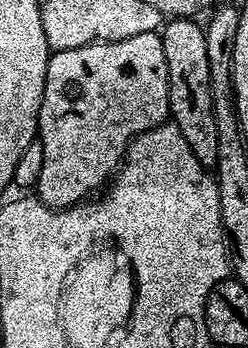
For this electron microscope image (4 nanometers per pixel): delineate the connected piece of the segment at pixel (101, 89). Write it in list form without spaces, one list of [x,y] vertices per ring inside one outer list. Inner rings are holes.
[[[159,31],[134,34],[134,38],[101,40],[94,44],[78,46],[74,50],[52,52],[47,57],[44,66],[44,93],[42,94],[42,102],[38,105],[38,139],[42,142],[42,154],[44,157],[42,158],[42,174],[38,174],[38,182],[34,186],[35,195],[41,202],[51,208],[71,208],[74,204],[87,201],[93,194],[99,193],[116,175],[123,161],[124,153],[128,151],[128,145],[132,143],[132,139],[142,135],[143,132],[150,131],[151,128],[157,128],[168,119],[167,62]]]

